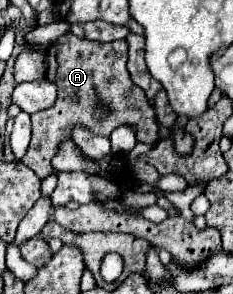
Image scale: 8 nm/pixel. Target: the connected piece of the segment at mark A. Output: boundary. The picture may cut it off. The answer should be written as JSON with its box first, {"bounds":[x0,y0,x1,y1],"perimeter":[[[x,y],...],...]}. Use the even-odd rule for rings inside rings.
{"bounds":[21,33,159,179],"perimeter":[[[73,33],[61,35],[53,45],[47,49],[47,79],[57,85],[57,101],[43,111],[31,115],[33,137],[31,145],[21,159],[27,167],[31,167],[41,179],[51,175],[51,157],[57,153],[57,145],[63,139],[71,137],[71,127],[83,121],[93,133],[109,137],[113,129],[127,125],[135,131],[137,141],[155,145],[159,141],[155,113],[149,107],[145,93],[131,83],[127,73],[127,43],[97,43],[79,39]],[[95,103],[111,105],[111,115],[99,115]]]}

